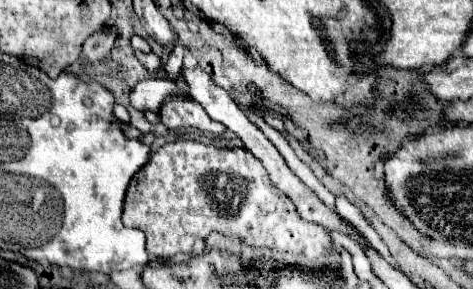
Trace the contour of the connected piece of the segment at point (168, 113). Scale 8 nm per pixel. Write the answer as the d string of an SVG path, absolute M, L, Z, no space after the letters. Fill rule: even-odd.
M169 99L161 109L161 123L167 129L181 129L181 127L195 127L199 131L221 135L225 125L213 121L201 105L193 99Z

